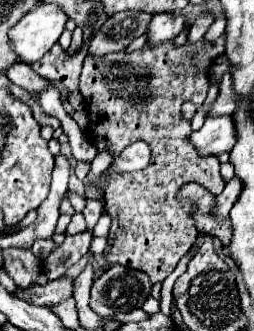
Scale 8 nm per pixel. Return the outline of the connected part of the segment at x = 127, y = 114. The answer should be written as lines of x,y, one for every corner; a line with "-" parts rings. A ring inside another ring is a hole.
220,35
216,41
206,41
206,39
200,39
196,43
188,41
182,47
174,45
174,41
166,41
166,43
158,43
158,45
146,43
142,49
136,49
132,53
122,49
118,53
108,53
104,57
94,57
94,55
84,57
78,87
86,101
86,113
90,119
88,135
92,137
98,153
108,151
108,153
112,153
112,159
116,159
122,153
122,149
134,141
146,141
151,147
151,161
146,169
132,171
132,173
114,173
108,169
106,187
104,187
106,209
108,209
108,215
112,217
108,237
114,239
110,253
106,253
104,259
108,265
120,263
124,267
146,273
150,277
150,283
162,283
174,271
176,263
180,261
182,255
186,255
186,251
192,247
192,243
196,241
196,235
198,235
198,229
192,221
196,203
188,201
186,205
182,205
176,199
180,187
194,181
194,183
200,183
202,187
206,187
206,191
210,191
212,195
222,193
222,187
224,187
218,159
214,159
214,163
212,163
210,157
198,157
196,147
188,141
190,133
192,133
190,121
186,121
182,117
184,101
192,101
196,106
201,106
206,101
208,85
210,85
208,83
210,65
214,63
214,59
218,55
222,55
226,51
224,45
226,45
224,35

